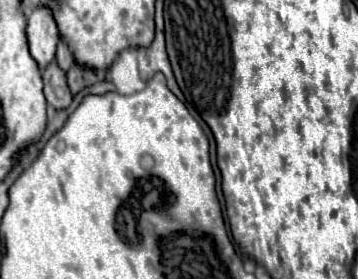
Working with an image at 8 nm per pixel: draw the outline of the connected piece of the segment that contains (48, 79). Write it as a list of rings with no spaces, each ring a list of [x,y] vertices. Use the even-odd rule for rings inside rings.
[[[55,61],[43,71],[43,93],[51,109],[67,109],[71,105],[71,93],[67,89],[65,73],[55,65]]]

